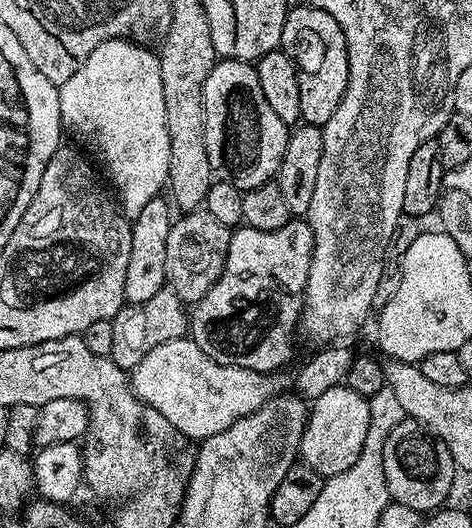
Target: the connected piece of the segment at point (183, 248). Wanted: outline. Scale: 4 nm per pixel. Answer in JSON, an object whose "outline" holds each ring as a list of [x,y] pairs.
{"outline":[[[204,208],[191,210],[178,217],[175,217],[173,221],[171,221],[170,231],[168,232],[166,280],[169,289],[174,290],[176,292],[176,296],[184,304],[193,304],[200,301],[201,298],[210,291],[212,284],[216,284],[216,280],[222,274],[222,270],[226,266],[228,244],[230,243],[232,230],[231,227],[220,224],[220,220],[213,218],[212,215],[210,215]]]}

